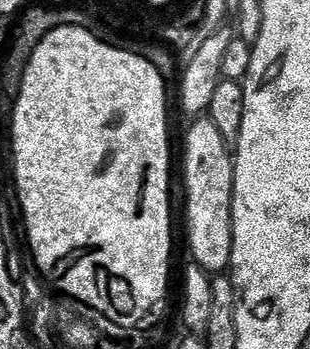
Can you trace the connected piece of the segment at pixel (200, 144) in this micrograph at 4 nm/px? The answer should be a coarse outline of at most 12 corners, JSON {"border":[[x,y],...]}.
{"border":[[206,117],[187,143],[187,243],[230,268],[233,151]]}

